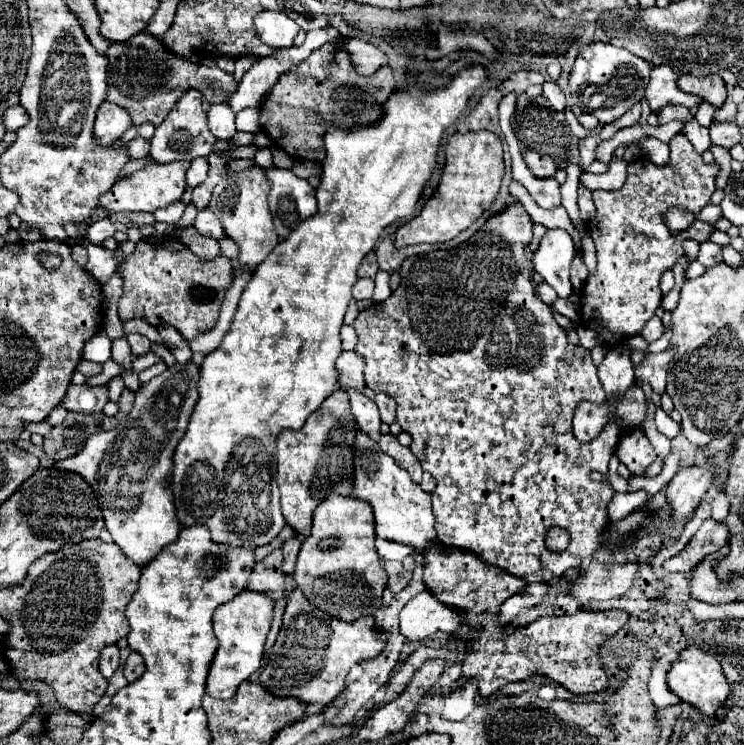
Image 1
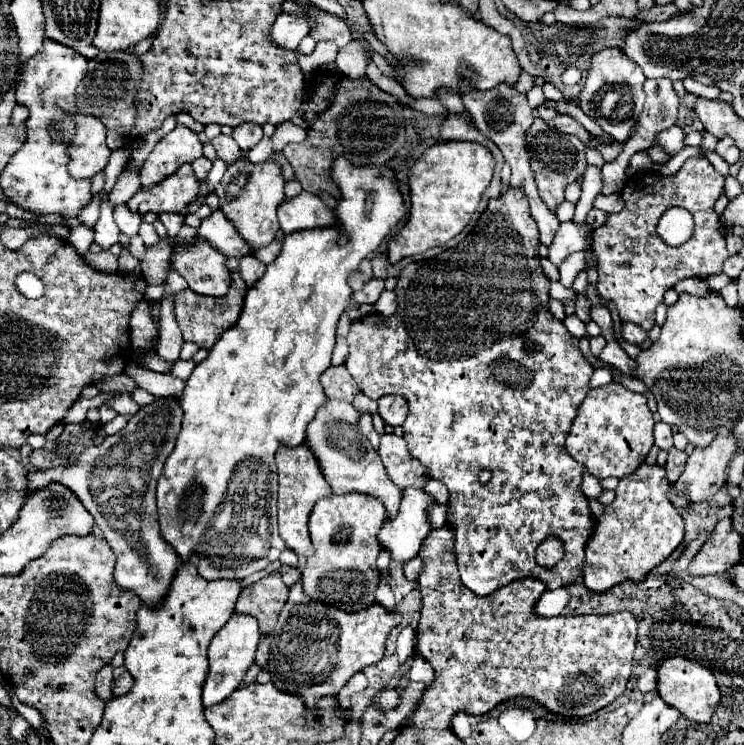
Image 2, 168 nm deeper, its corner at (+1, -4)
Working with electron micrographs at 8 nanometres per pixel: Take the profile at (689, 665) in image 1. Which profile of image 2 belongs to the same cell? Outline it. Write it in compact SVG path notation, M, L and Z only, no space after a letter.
M673 656L667 658L659 664L657 668L659 678L657 678L657 692L659 696L673 708L677 708L683 716L687 716L693 722L709 722L715 708L719 706L721 700L721 692L719 686L715 682L715 676L709 668L705 668L703 664L683 658L683 656Z

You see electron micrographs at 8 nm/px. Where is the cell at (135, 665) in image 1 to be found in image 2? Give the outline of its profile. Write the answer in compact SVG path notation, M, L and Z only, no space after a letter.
M125 670L125 672L113 682L113 694L115 694L115 696L123 696L123 694L127 694L127 692L131 690L131 686L133 686L133 676Z

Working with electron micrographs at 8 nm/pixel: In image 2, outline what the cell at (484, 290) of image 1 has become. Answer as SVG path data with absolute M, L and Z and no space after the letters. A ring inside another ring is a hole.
M511 188L509 192L501 194L495 200L489 200L489 208L481 214L477 220L475 228L455 246L445 250L443 254L419 262L409 262L395 286L397 294L397 312L391 316L383 314L367 314L351 324L351 332L347 336L349 340L349 356L347 356L347 370L355 378L359 390L363 390L365 396L371 400L379 400L385 394L399 394L407 400L409 404L409 414L407 420L403 422L403 438L407 442L407 448L411 456L415 456L431 474L431 478L443 482L449 490L449 502L447 502L447 526L455 534L455 556L457 556L457 566L463 584L473 590L477 596L487 596L495 592L497 588L519 580L519 578L539 578L545 582L547 590L555 590L561 586L567 586L575 582L581 576L583 562L585 562L585 546L595 530L595 518L589 508L589 500L581 490L583 482L583 472L587 470L581 462L573 460L569 452L565 450L565 438L569 434L569 426L577 414L577 406L583 402L587 396L589 388L589 378L593 376L593 366L585 360L577 346L577 338L567 332L561 320L557 320L549 308L549 280L543 274L539 266L539 234L537 234L537 224L533 222L533 216L529 214L529 204L525 202L525 194L521 190ZM483 470L491 472L491 480L487 484L479 482L479 474ZM557 536L565 542L565 556L553 566L553 568L543 568L535 562L535 550L537 546L549 538Z

